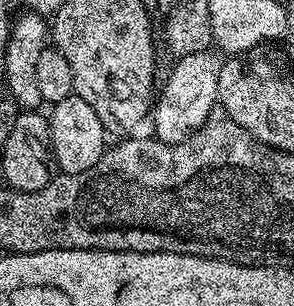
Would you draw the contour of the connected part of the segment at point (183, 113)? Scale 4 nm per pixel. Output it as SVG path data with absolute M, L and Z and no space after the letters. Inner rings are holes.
M213 53L193 54L175 61L166 83L161 83L156 94L156 101L152 106L152 122L154 118L153 137L161 142L179 142L195 134L208 120L208 116L215 110L218 101L218 67L214 62Z

